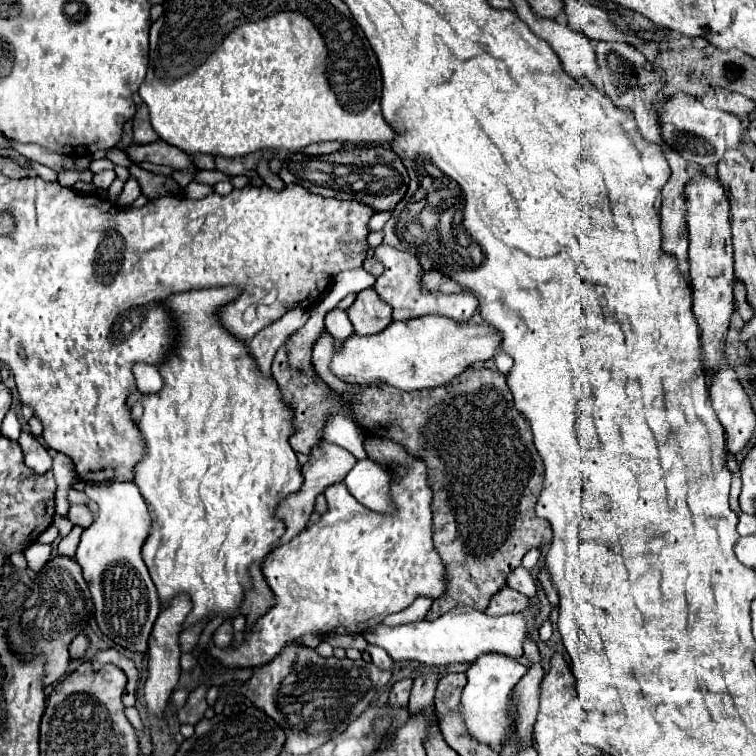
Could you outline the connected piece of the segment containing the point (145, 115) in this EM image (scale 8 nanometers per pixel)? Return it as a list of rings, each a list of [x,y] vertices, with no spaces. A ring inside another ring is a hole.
[[[141,105],[133,117],[133,143],[147,145],[153,141],[157,141],[157,135],[149,125],[149,111],[145,109],[145,105]]]

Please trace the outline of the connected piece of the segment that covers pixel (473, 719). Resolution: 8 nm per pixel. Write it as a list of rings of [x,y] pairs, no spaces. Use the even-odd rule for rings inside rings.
[[[479,657],[467,669],[467,685],[461,693],[459,701],[459,715],[465,721],[465,729],[471,739],[489,745],[500,751],[507,737],[513,735],[513,715],[509,713],[509,695],[513,685],[523,677],[527,667],[519,661],[509,661],[509,657]]]

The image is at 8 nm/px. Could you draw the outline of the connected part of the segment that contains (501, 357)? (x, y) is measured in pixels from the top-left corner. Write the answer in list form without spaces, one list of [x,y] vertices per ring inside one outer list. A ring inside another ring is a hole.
[[[499,351],[495,357],[495,365],[497,365],[497,369],[503,373],[503,375],[507,375],[509,371],[511,371],[511,367],[513,367],[513,359],[505,353],[505,351]]]

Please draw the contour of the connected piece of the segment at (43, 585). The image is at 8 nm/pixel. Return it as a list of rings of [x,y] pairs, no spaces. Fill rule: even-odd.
[[[57,555],[45,563],[45,567],[37,573],[35,589],[37,593],[29,595],[27,603],[23,605],[23,611],[9,619],[7,633],[11,649],[23,659],[37,653],[47,655],[45,685],[51,685],[65,675],[71,661],[69,645],[73,637],[89,625],[89,619],[93,617],[93,601],[81,565],[67,555]]]

